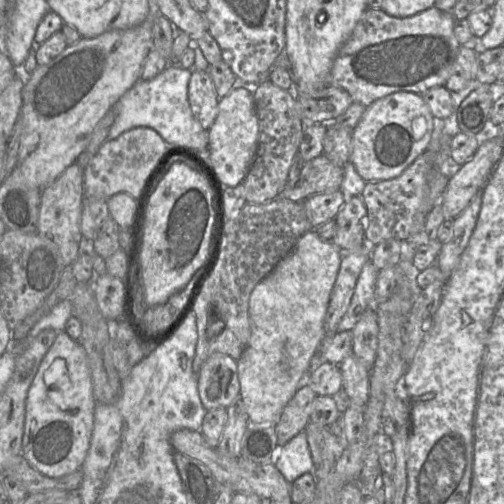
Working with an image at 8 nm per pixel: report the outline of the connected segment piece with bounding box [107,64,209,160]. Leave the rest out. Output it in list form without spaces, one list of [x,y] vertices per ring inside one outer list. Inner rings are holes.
[[[169,64],[151,80],[139,80],[113,107],[116,119],[109,129],[107,140],[137,127],[156,131],[170,148],[183,145],[199,152],[209,160],[208,132],[194,117],[188,101],[188,84],[192,70]]]

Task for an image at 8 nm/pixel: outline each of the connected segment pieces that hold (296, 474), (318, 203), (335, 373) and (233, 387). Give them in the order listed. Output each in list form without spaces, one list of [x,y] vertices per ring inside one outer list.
[[[298,433],[279,451],[273,451],[271,463],[290,484],[305,473],[312,473],[313,461],[305,433]]]
[[[341,190],[317,194],[304,200],[304,208],[312,228],[334,220],[346,200],[347,196]]]
[[[319,361],[302,384],[308,384],[317,396],[342,396],[342,374],[339,365]]]
[[[227,354],[211,355],[197,377],[199,397],[207,411],[227,408],[240,396],[237,360]]]

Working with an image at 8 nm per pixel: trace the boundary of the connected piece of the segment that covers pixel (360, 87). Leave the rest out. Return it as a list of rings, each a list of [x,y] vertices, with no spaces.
[[[435,6],[404,18],[390,16],[381,8],[368,7],[338,51],[331,70],[330,84],[347,91],[354,103],[364,107],[395,92],[423,94],[432,87],[445,86],[461,47],[454,34],[455,20],[452,11],[442,11]]]

